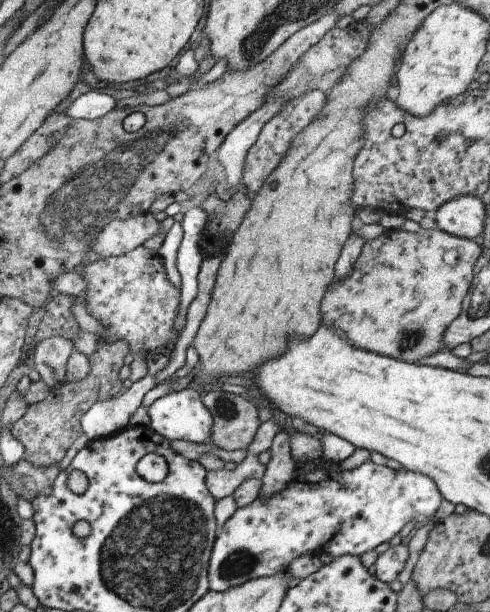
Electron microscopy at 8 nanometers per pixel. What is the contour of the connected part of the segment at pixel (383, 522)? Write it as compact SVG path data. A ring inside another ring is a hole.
M369 460L351 470L341 470L339 464L328 462L310 470L295 468L285 490L273 494L269 500L259 500L257 497L247 506L237 508L217 530L207 566L209 589L223 593L223 590L231 590L231 586L239 586L253 578L279 574L279 570L285 571L290 562L303 553L314 556L325 553L333 558L343 554L360 557L383 542L389 543L408 522L427 522L442 499L437 486L431 482L431 478L427 478L427 474L423 476L402 467L391 469L385 465L377 466Z

